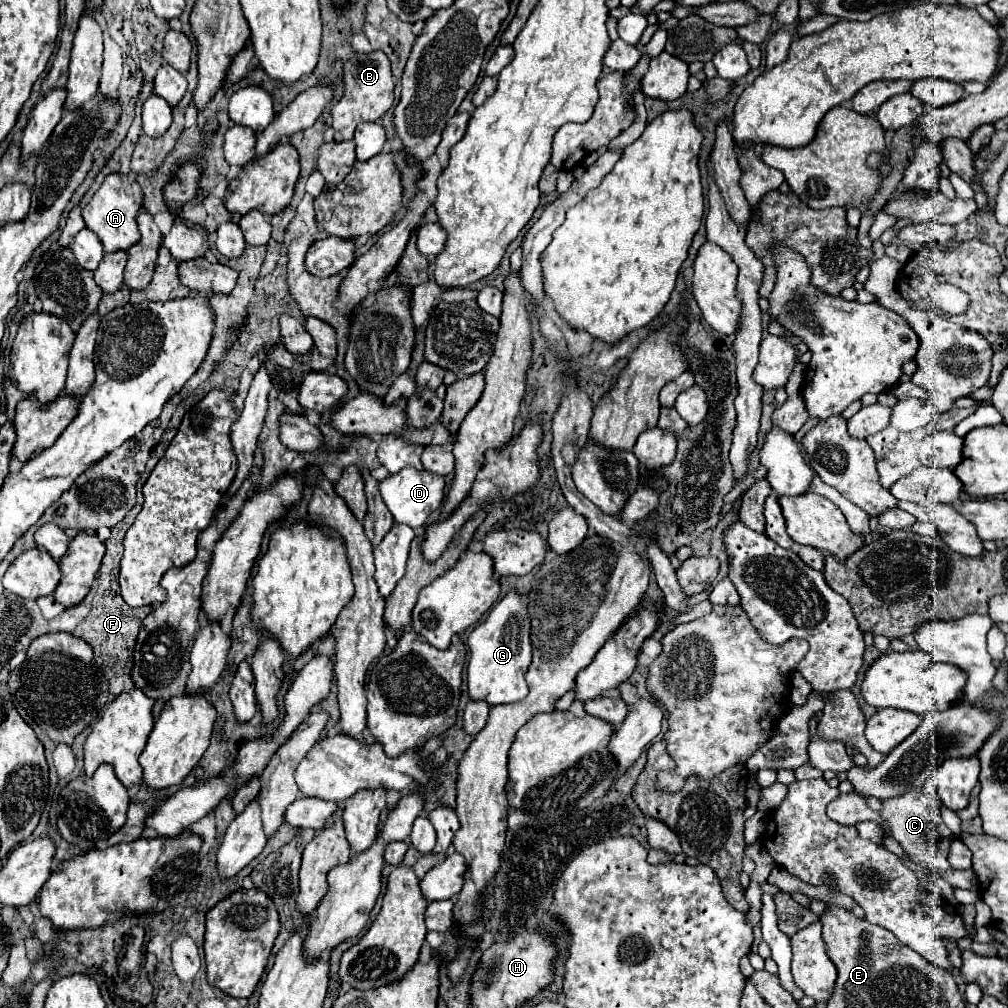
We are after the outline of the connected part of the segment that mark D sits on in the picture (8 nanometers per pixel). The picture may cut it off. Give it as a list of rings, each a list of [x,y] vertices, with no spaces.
[[[402,469],[402,473],[390,475],[382,481],[380,493],[396,523],[406,523],[412,529],[422,529],[428,523],[428,517],[442,509],[442,503],[446,499],[446,481],[442,475],[434,475],[430,471]]]

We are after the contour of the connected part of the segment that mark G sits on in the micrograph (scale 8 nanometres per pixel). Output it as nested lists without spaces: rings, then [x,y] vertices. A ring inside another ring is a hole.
[[[512,589],[502,601],[498,601],[488,617],[470,633],[468,647],[470,647],[470,663],[468,663],[468,693],[470,699],[482,699],[490,705],[500,703],[516,703],[526,699],[528,695],[528,683],[526,683],[526,671],[532,663],[532,645],[530,645],[530,617],[528,617],[528,603],[524,603],[524,595]]]

